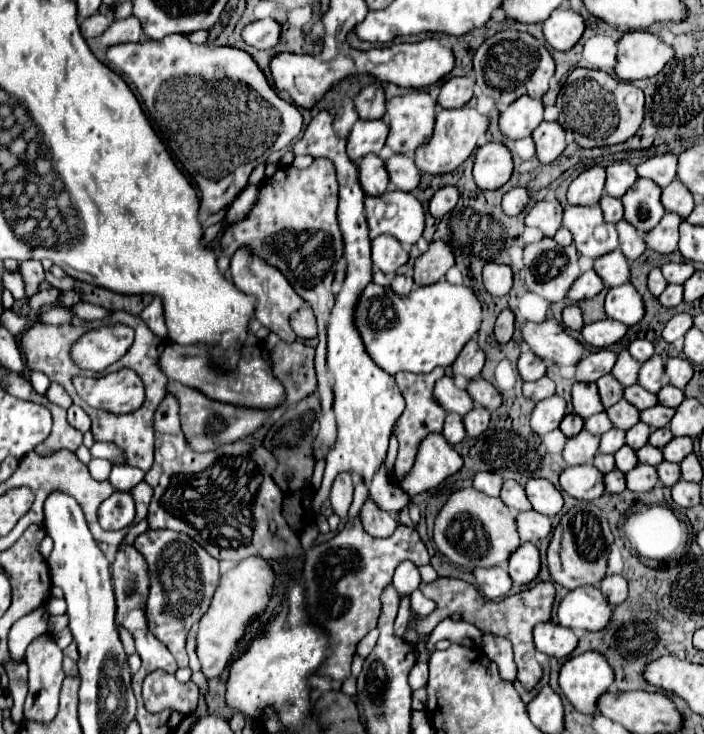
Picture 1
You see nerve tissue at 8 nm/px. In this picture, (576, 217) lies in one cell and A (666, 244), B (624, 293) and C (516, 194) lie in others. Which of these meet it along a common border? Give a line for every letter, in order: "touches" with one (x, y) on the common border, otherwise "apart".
A: apart
B: apart
C: apart

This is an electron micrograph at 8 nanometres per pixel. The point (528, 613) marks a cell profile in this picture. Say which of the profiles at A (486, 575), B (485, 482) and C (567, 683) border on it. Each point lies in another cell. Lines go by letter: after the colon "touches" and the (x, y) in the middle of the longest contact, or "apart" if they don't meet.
A: touches (488, 597)
B: apart
C: apart

